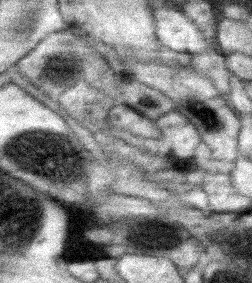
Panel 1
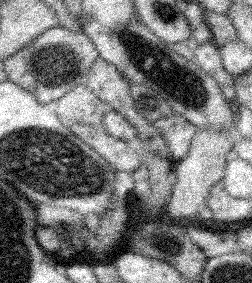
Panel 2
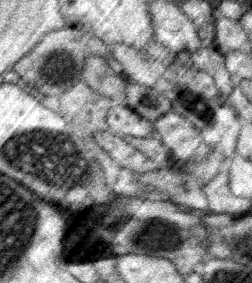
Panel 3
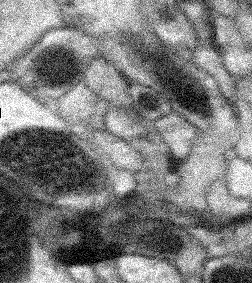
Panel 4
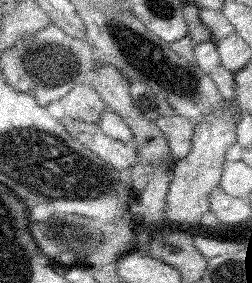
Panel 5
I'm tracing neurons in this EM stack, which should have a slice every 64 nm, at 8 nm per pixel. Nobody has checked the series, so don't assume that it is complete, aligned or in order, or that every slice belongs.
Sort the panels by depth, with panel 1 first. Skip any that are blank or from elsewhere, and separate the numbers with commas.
1, 3, 4, 2, 5

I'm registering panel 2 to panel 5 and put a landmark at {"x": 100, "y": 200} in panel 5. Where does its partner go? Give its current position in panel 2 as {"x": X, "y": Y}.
{"x": 100, "y": 200}

